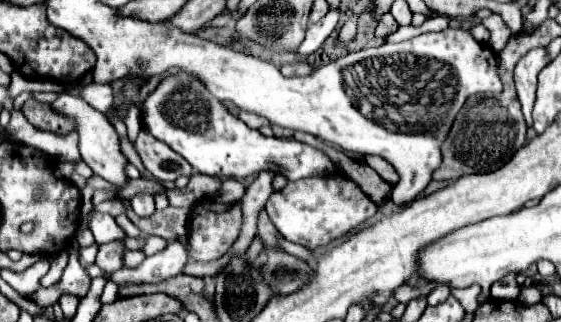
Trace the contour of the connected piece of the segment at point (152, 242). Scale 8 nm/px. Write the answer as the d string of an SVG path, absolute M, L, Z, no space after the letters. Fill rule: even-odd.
M145 236L145 244L143 244L141 252L143 252L145 256L151 256L151 254L163 250L165 244L167 244L167 242L165 242L163 238L159 238L159 236Z

